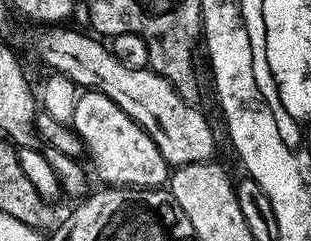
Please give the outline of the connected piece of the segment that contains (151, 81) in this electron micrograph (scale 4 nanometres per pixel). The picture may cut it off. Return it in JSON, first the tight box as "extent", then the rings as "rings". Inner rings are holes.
{"extent":[34,26,215,165],"rings":[[[70,26],[40,30],[34,40],[34,52],[50,67],[48,69],[66,76],[79,89],[102,92],[112,98],[112,102],[116,102],[116,106],[120,106],[120,110],[124,110],[124,114],[133,118],[150,135],[152,142],[156,142],[167,165],[215,159],[214,128],[198,104],[184,102],[184,98],[176,94],[172,82],[156,74],[153,68],[132,70],[114,57],[113,51],[107,45],[105,48],[102,45],[105,43],[89,31],[77,32],[66,27]]]}

